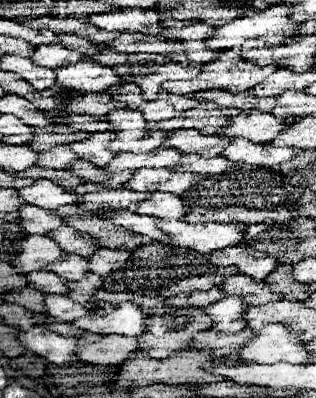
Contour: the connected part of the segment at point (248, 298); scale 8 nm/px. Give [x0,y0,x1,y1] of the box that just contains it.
[220,275,280,305]

